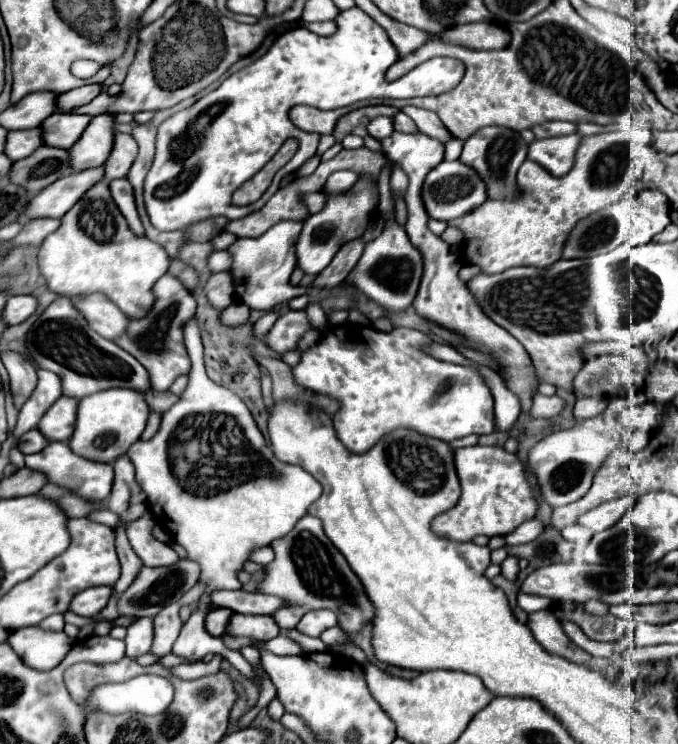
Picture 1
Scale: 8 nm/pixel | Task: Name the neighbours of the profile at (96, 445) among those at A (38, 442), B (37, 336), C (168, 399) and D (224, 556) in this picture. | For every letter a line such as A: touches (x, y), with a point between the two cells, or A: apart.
A: apart
B: touches (110, 389)
C: touches (146, 401)
D: touches (131, 445)

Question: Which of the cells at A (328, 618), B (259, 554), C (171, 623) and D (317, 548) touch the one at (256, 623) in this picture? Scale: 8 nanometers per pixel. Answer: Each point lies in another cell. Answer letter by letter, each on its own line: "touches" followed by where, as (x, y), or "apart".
A: apart
B: apart
C: apart
D: touches (276, 623)

